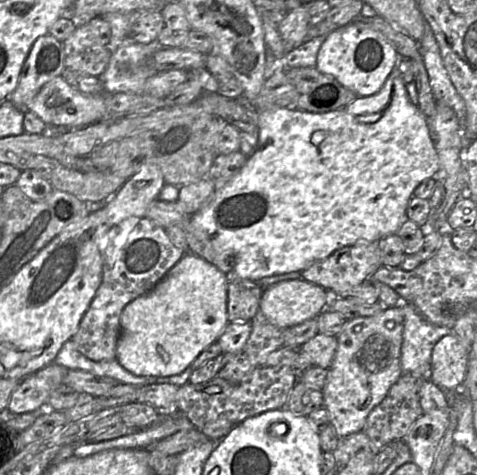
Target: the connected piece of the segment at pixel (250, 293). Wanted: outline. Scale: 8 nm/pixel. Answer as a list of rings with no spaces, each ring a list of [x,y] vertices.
[[[234,271],[226,273],[228,322],[251,321],[260,309],[264,289],[256,281],[241,278]]]

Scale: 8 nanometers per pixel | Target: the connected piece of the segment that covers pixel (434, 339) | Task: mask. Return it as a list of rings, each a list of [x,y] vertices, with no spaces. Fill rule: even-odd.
[[[399,302],[404,312],[404,330],[401,346],[400,365],[401,374],[409,374],[422,378],[425,381],[431,380],[431,355],[435,344],[444,336],[453,334],[452,329],[434,325],[426,321],[419,311],[407,302]]]

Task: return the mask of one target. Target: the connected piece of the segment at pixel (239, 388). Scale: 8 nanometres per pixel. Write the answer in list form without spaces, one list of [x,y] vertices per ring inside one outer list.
[[[280,347],[240,380],[214,377],[203,384],[187,383],[179,386],[174,406],[210,440],[219,442],[245,419],[286,407],[290,392],[298,381],[292,369],[297,351],[292,347]]]

